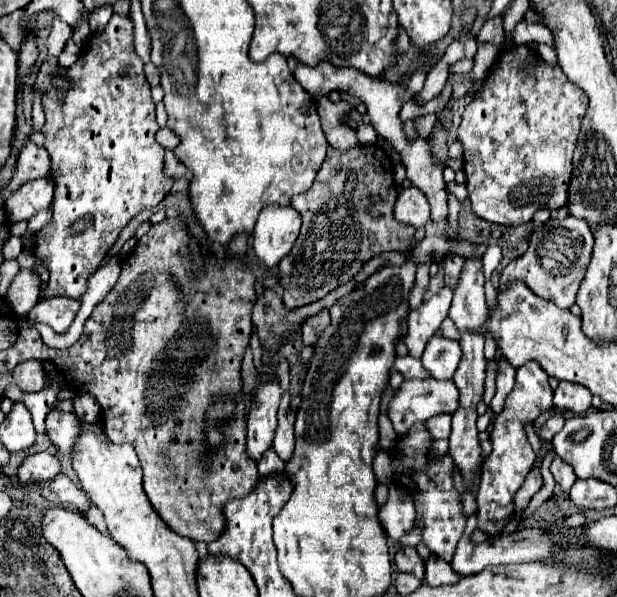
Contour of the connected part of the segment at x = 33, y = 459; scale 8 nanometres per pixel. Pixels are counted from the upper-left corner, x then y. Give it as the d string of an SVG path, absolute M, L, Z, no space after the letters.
M35 453L29 455L17 473L17 479L21 483L35 483L35 481L49 481L61 471L61 463L55 455L49 453Z

